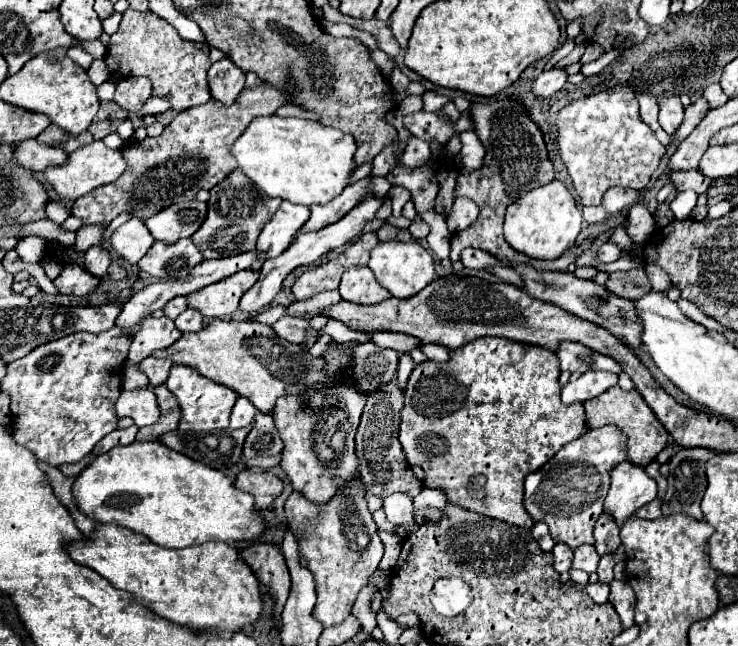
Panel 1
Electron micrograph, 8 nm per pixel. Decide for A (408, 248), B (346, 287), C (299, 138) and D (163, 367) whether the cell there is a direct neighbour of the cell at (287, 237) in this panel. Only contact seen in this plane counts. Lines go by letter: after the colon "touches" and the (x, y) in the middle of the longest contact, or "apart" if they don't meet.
A: apart
B: apart
C: touches (296, 203)
D: apart

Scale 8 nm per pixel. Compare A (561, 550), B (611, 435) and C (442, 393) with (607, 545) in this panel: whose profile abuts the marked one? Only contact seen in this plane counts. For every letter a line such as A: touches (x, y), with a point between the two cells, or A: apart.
A: apart
B: touches (594, 526)
C: apart

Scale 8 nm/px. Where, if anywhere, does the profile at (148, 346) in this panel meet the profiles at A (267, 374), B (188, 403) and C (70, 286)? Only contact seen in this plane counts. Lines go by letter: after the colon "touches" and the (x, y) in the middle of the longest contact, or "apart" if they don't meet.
A: touches (168, 346)
B: apart
C: apart

